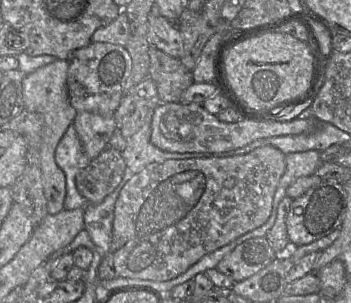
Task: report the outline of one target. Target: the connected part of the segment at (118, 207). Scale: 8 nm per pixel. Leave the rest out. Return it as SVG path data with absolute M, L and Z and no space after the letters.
M262 146L244 155L222 159L166 160L146 166L126 183L115 202L112 241L108 252L102 257L98 267L97 280L129 278L162 282L172 280L183 274L205 255L266 223L271 214L275 191L285 169L286 156L279 149L272 146Z

